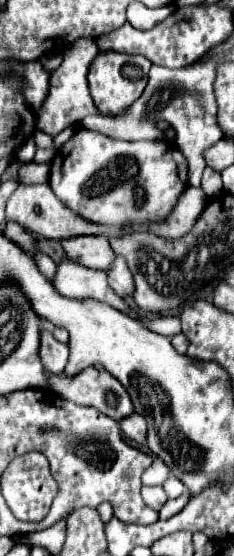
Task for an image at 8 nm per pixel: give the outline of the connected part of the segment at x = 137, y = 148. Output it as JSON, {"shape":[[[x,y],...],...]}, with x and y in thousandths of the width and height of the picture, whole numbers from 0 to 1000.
{"shape":[[[338,230],[218,291],[209,331],[286,374],[389,399],[526,403],[722,385],[799,335],[799,288],[722,252],[526,255]]]}

